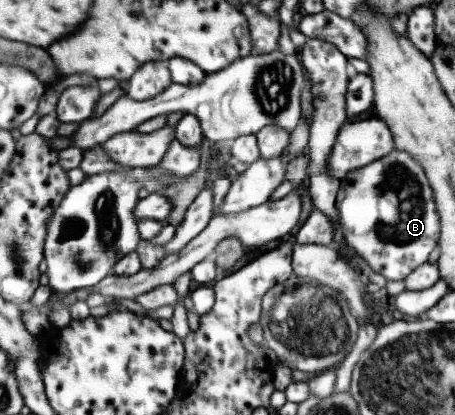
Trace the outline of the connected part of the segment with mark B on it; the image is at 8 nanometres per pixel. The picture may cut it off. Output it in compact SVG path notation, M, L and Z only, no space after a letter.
M393 149L373 162L350 170L339 180L335 208L340 232L347 245L361 260L385 281L404 280L413 269L427 262L429 253L437 246L439 221L432 190L419 163L406 152Z

